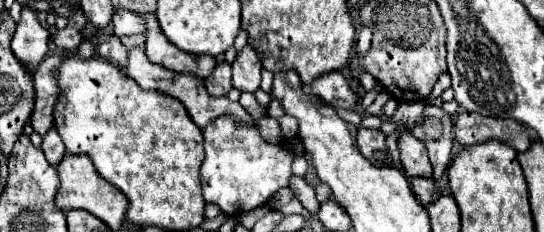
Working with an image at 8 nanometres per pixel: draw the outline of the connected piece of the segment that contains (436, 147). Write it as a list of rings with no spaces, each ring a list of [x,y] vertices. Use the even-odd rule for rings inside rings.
[[[445,113],[439,117],[441,125],[443,125],[443,133],[439,139],[431,141],[431,139],[425,139],[425,145],[427,145],[427,151],[429,151],[429,159],[431,159],[431,165],[433,165],[433,179],[439,181],[449,163],[451,163],[451,149],[453,149],[453,123],[451,123],[451,117],[447,117]]]

